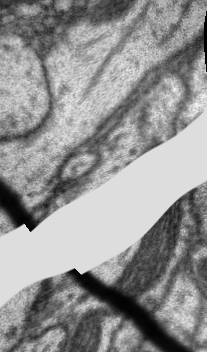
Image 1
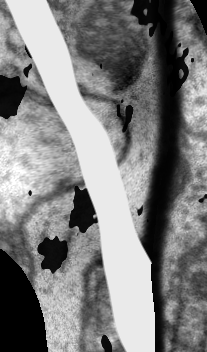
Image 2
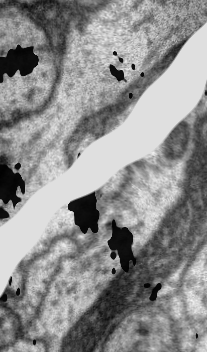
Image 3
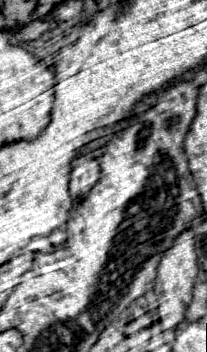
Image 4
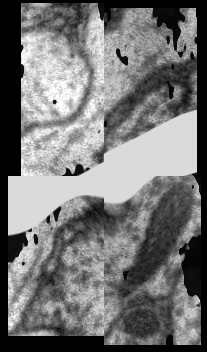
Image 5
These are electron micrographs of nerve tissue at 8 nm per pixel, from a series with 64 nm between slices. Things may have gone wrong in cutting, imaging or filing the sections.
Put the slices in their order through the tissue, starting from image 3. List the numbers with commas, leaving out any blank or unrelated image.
3, 4, 1, 5, 2

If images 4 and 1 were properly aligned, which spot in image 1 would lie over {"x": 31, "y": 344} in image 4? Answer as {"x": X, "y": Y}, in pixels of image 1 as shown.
{"x": 70, "y": 341}

